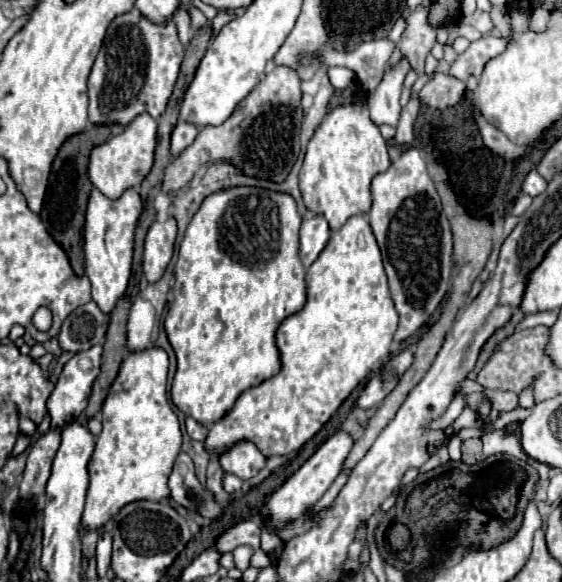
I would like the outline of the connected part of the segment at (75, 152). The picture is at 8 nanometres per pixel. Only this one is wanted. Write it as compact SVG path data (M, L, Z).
M89 126L85 132L71 136L61 146L61 150L53 162L53 168L51 168L47 198L45 198L43 210L39 214L47 232L67 252L71 268L77 276L83 276L83 222L85 222L87 198L93 188L89 182L89 176L87 176L89 154L91 154L93 146L101 146L101 142L105 142L107 138L109 138L107 126Z

